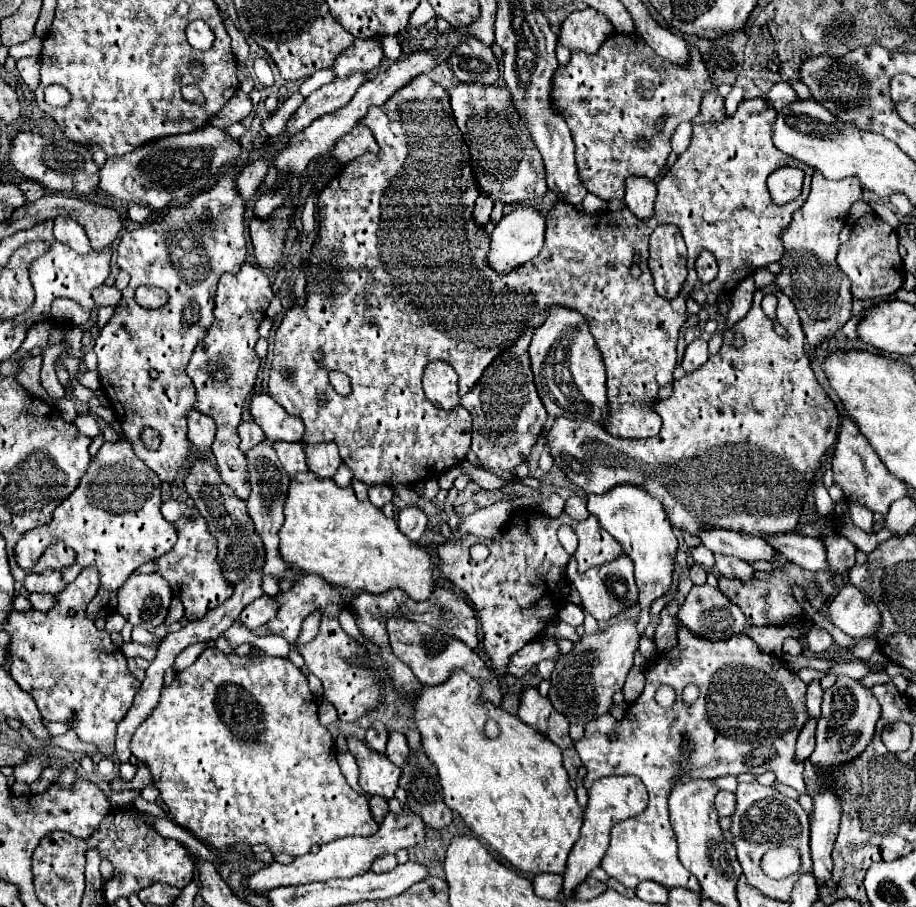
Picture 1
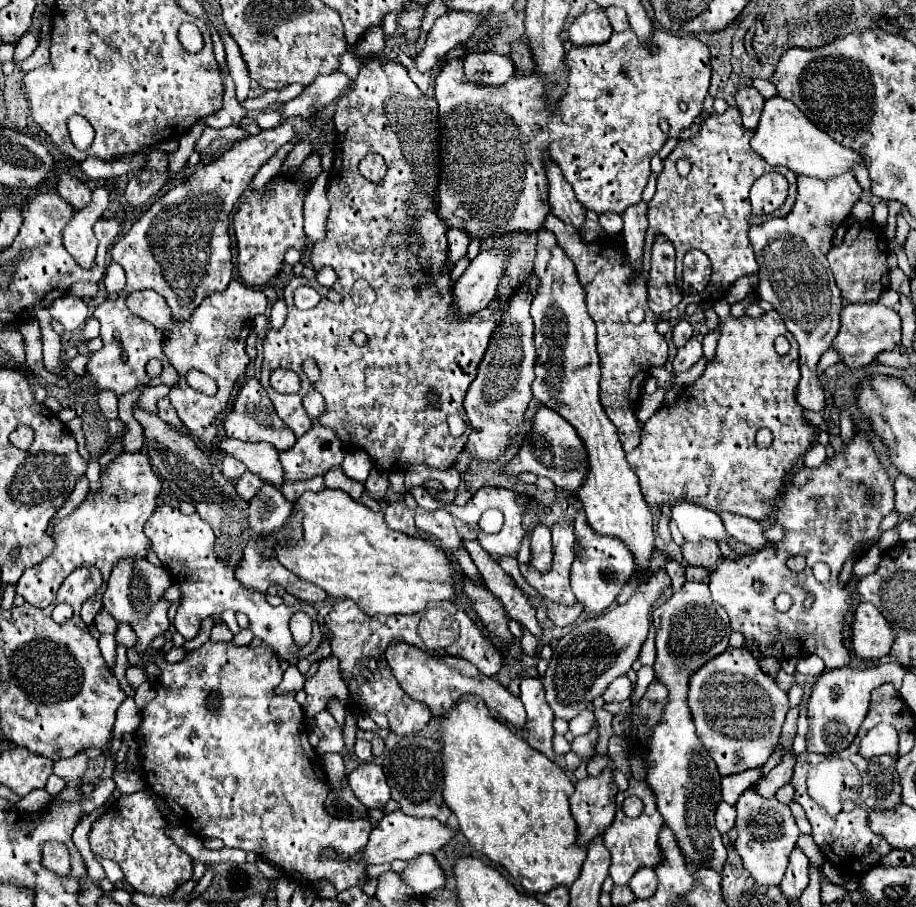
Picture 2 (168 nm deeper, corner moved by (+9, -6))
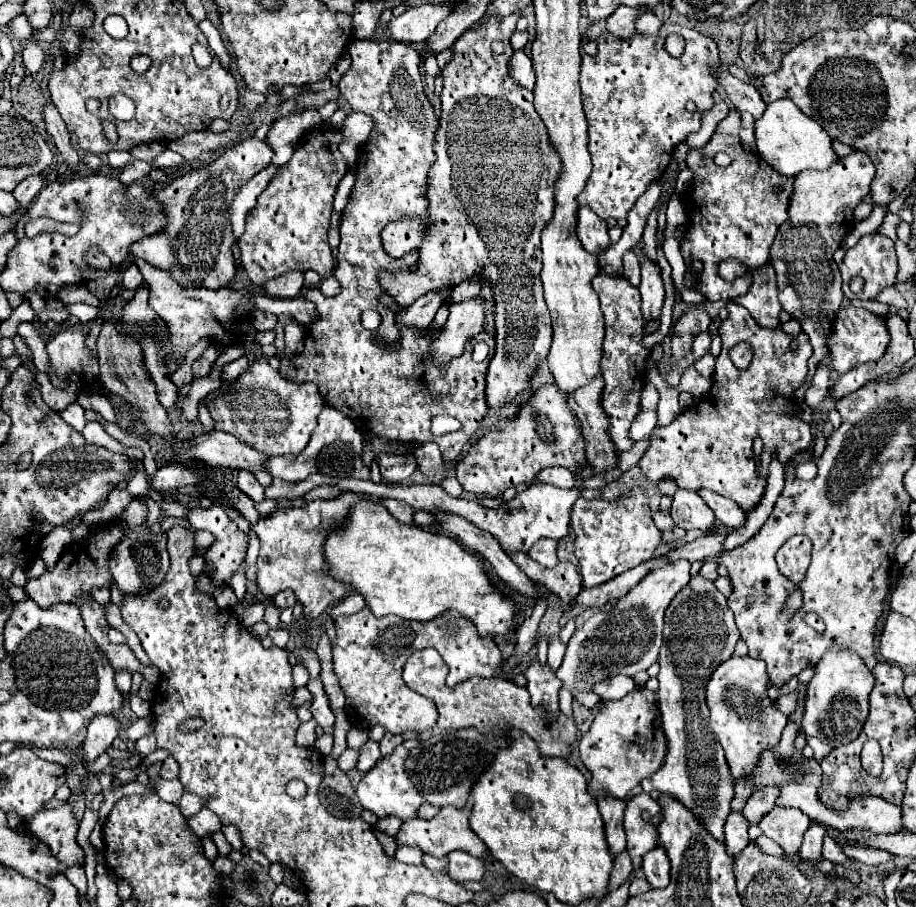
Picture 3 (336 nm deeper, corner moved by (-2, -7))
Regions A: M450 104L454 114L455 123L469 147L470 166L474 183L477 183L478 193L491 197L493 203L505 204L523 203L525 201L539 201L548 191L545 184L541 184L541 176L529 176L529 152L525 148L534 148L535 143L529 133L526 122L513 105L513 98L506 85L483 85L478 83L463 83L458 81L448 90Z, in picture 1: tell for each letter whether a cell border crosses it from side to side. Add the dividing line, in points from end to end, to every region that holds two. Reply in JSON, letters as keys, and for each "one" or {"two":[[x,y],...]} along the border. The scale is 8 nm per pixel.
{"A":"one"}

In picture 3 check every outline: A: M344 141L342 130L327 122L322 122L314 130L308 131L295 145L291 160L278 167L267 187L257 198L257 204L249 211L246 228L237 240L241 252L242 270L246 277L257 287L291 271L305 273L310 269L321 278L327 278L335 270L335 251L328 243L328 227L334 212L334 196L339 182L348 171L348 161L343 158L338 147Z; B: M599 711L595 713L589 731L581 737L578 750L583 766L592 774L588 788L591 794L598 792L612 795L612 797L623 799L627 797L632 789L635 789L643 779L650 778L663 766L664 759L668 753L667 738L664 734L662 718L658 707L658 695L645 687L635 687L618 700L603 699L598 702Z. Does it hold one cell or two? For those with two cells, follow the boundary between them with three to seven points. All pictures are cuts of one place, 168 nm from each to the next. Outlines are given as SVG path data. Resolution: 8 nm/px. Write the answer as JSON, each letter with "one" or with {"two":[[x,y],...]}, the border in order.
{"A":"one","B":"one"}

